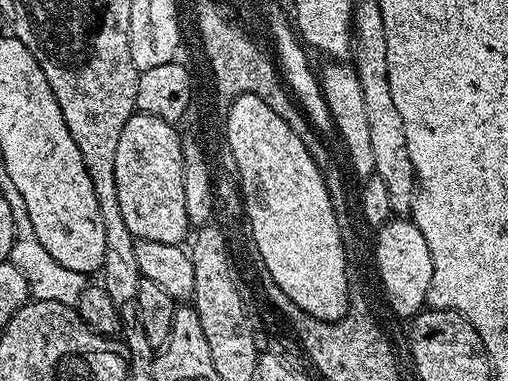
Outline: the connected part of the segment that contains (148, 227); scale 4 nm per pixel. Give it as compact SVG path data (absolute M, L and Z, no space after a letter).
M134 112L118 136L118 153L114 156L114 180L118 180L118 204L122 208L122 220L137 240L158 240L158 244L181 245L190 231L186 214L186 192L182 189L185 143L176 135L177 127L158 116Z

